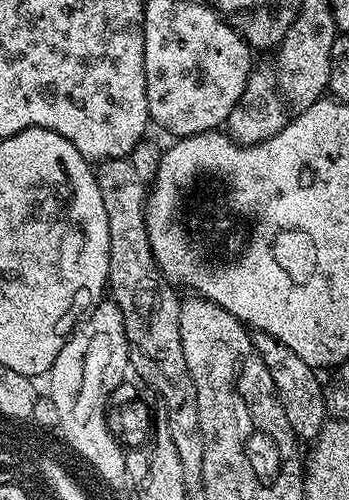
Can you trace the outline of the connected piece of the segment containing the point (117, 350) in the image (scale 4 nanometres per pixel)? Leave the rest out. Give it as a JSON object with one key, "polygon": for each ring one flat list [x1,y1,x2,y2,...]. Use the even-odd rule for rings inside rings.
{"polygon":[[103,300,86,315,84,321,75,329,74,333,66,339,64,348,56,356,48,375,48,396,52,404,56,404,56,412,60,415,57,429,61,437,65,439,66,445,70,446,80,457,85,465,97,475,102,482,107,484,118,484,126,474,126,458,123,447,108,432,106,427,106,399,117,386,123,385,126,370,131,369,130,353,126,343,124,332,124,316,120,316,120,308,113,300]]}

